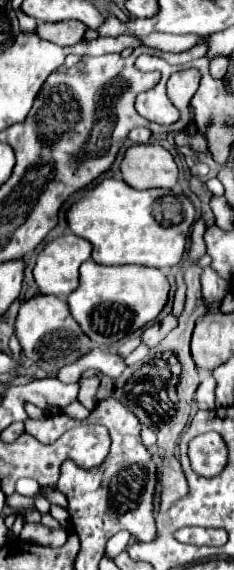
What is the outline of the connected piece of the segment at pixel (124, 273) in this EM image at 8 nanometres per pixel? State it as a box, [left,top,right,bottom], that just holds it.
[68,259,170,345]

